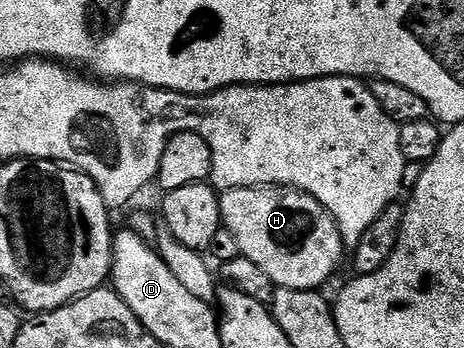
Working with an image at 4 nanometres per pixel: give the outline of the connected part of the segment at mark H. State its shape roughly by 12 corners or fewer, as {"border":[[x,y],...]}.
{"border":[[293,187],[220,192],[221,222],[280,289],[315,291],[347,245]]}

